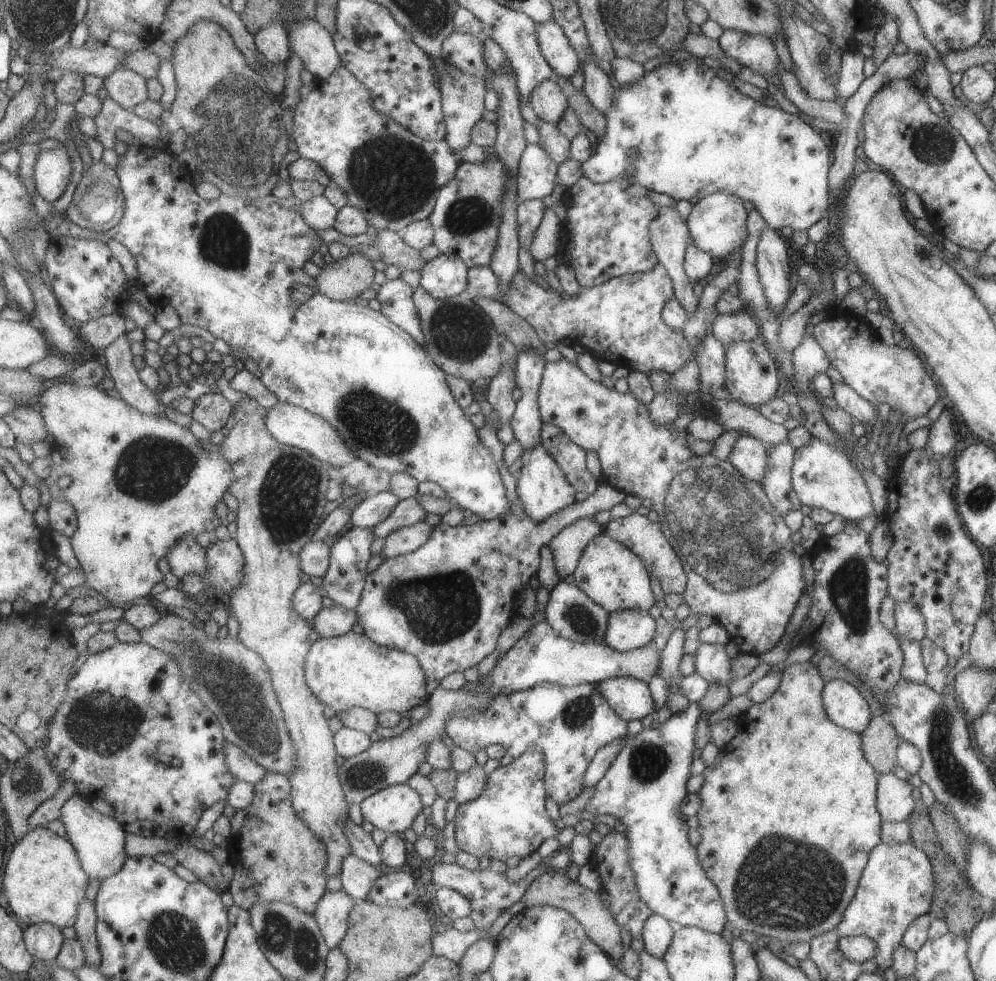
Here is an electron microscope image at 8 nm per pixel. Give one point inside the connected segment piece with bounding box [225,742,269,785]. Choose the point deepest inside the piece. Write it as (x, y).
(243, 766)

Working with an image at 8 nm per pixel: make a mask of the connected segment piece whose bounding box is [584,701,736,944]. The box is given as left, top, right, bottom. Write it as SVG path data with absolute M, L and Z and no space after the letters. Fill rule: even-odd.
M697 701L687 705L663 724L653 725L632 737L621 747L606 773L594 784L593 796L586 802L584 810L594 815L609 814L626 826L628 836L628 859L634 872L634 881L641 900L652 913L664 916L674 926L697 927L712 933L719 933L729 944L735 936L723 928L726 912L715 885L704 875L700 867L696 848L689 844L686 832L688 826L681 820L678 805L685 796L685 782L691 776L689 765L694 748L694 730L701 714Z

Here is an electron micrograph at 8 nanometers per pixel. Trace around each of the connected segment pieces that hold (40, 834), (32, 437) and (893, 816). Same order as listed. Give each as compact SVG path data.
M37 827L15 844L2 878L3 897L23 926L53 923L60 929L74 927L89 877L70 839L61 838L48 827Z
M19 407L4 418L15 432L19 443L34 444L45 440L50 432L42 413L33 407Z
M894 773L878 775L876 809L882 821L898 823L907 820L914 807L911 790L910 784L898 779Z

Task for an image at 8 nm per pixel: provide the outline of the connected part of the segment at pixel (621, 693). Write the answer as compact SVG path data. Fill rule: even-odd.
M615 677L593 684L597 684L600 695L622 719L641 719L654 712L653 700L648 686L643 681Z

